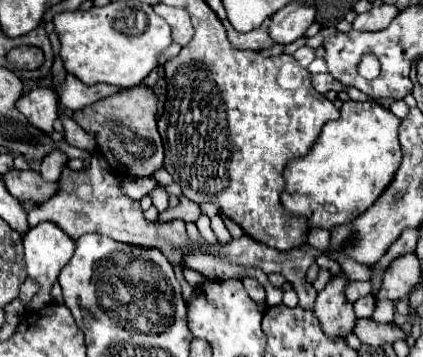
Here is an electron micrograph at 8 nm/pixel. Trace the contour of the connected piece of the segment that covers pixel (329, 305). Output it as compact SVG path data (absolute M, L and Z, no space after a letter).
M334 276L328 286L318 292L316 304L314 304L314 316L318 316L320 326L328 338L346 338L352 334L356 326L356 314L352 308L352 302L344 298L344 276Z

